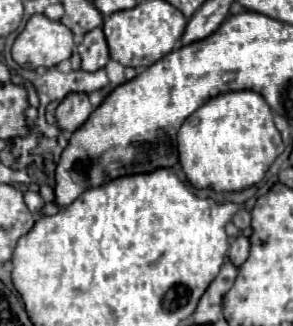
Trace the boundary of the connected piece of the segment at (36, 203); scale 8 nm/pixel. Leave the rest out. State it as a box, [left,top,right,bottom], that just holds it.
[24,191,44,215]

